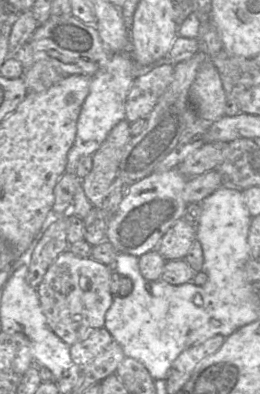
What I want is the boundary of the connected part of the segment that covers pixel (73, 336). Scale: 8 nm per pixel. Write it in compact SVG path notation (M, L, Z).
M68 249L49 266L36 288L49 328L65 343L73 345L96 329L105 327L106 312L113 303L110 291L112 267L93 258L81 258Z

